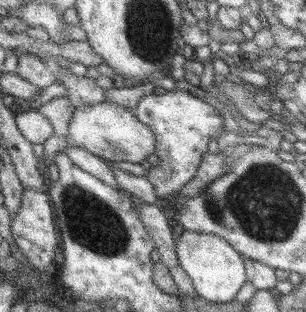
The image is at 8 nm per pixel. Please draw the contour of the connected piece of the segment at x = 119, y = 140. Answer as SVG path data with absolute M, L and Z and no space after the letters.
M104 100L94 105L73 108L73 114L68 124L67 137L52 135L41 143L43 145L43 161L38 162L38 167L45 169L44 167L48 163L52 163L57 151L72 146L82 148L107 163L121 161L140 164L148 155L154 153L154 142L155 139L150 128L146 127L146 124L140 123L132 115L131 110Z

